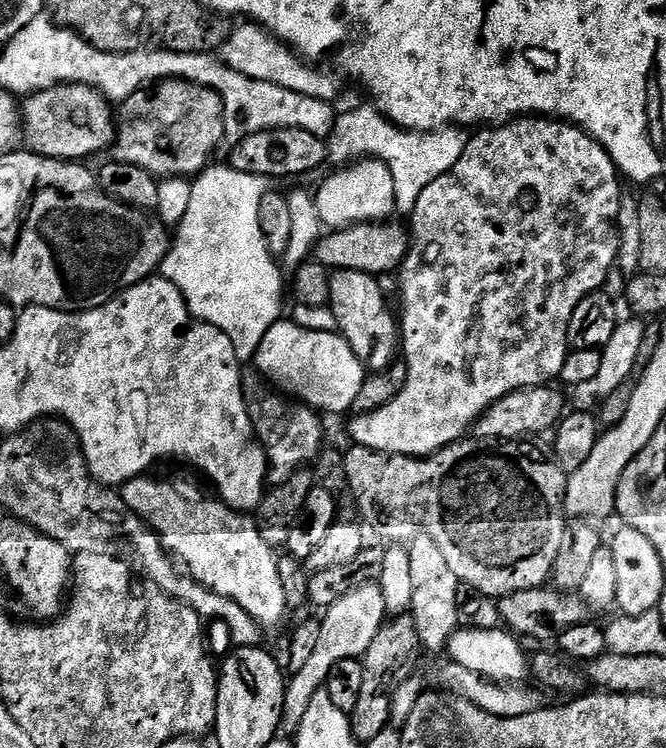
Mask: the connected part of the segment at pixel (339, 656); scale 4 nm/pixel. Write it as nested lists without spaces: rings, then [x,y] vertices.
[[[367,587],[354,589],[338,602],[327,607],[323,613],[321,633],[317,645],[313,647],[306,666],[298,673],[291,673],[284,690],[283,727],[295,730],[306,718],[310,702],[319,697],[322,689],[328,683],[328,677],[341,667],[343,660],[359,661],[370,648],[370,644],[386,623],[386,611],[383,603],[383,591],[379,587],[370,590]]]

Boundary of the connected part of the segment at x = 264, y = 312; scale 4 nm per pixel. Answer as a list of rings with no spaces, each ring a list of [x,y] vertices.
[[[227,163],[215,164],[191,181],[189,209],[175,229],[176,241],[172,249],[163,253],[158,272],[184,295],[192,315],[222,330],[226,338],[230,338],[238,359],[248,362],[255,357],[262,338],[266,338],[266,330],[281,319],[280,307],[284,304],[282,268],[268,249],[260,225],[260,207],[262,198],[270,190],[270,180],[266,176],[240,172]]]

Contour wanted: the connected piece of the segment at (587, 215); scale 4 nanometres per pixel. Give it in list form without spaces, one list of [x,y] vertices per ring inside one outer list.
[[[529,114],[523,118],[509,120],[507,124],[488,126],[477,132],[480,133],[478,133],[477,136],[473,135],[471,139],[469,139],[465,152],[458,159],[458,162],[454,163],[453,168],[448,173],[442,174],[440,178],[434,179],[434,182],[431,182],[430,186],[426,187],[426,190],[423,190],[421,197],[418,198],[417,205],[414,206],[414,210],[410,215],[410,221],[412,221],[412,224],[410,223],[410,247],[408,249],[408,256],[398,269],[398,277],[400,276],[400,300],[404,303],[404,316],[402,312],[402,360],[403,363],[408,365],[408,377],[406,378],[406,386],[404,389],[402,389],[390,403],[386,406],[382,406],[378,410],[366,412],[355,417],[357,420],[352,424],[352,436],[356,439],[353,441],[355,441],[359,447],[368,447],[370,450],[388,453],[392,456],[429,457],[443,450],[448,444],[452,444],[461,439],[492,404],[498,402],[502,398],[506,398],[510,393],[517,392],[523,388],[539,388],[541,386],[551,385],[553,383],[552,379],[556,380],[557,377],[559,377],[560,371],[563,369],[570,353],[568,327],[570,326],[571,316],[574,314],[575,308],[578,307],[584,297],[590,296],[597,290],[605,287],[603,284],[604,279],[608,276],[608,267],[613,267],[613,249],[611,252],[610,249],[603,248],[600,244],[592,244],[599,238],[600,231],[603,230],[604,223],[608,220],[608,207],[612,204],[612,191],[616,188],[618,176],[616,163],[610,159],[606,149],[604,149],[597,140],[593,140],[588,133],[583,132],[581,128],[576,127],[576,125],[571,122],[565,122],[559,118],[541,118],[536,114]]]

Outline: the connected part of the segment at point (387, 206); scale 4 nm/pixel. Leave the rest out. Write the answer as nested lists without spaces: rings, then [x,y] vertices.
[[[362,159],[332,173],[324,188],[314,192],[318,214],[325,229],[339,230],[351,228],[353,224],[384,222],[391,217],[388,215],[396,212],[394,178],[383,161]]]

